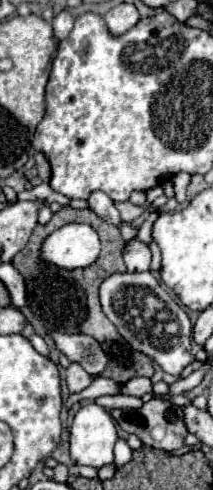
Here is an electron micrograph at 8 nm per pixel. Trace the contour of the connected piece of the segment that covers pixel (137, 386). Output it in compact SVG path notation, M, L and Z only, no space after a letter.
M132 378L126 384L122 384L122 394L128 394L128 396L140 398L148 392L152 392L152 382L148 378Z

